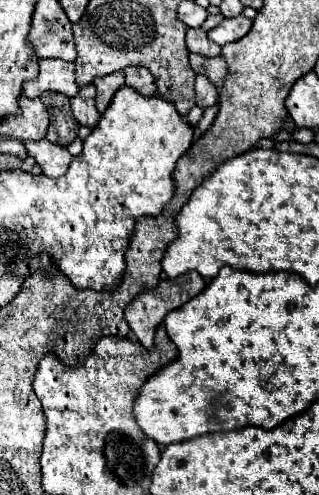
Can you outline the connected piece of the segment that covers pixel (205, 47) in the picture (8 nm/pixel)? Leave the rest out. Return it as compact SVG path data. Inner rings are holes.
M188 29L186 47L190 53L198 53L204 57L218 57L222 51L220 45L210 43L210 39L206 37L206 31L202 31L202 29Z

